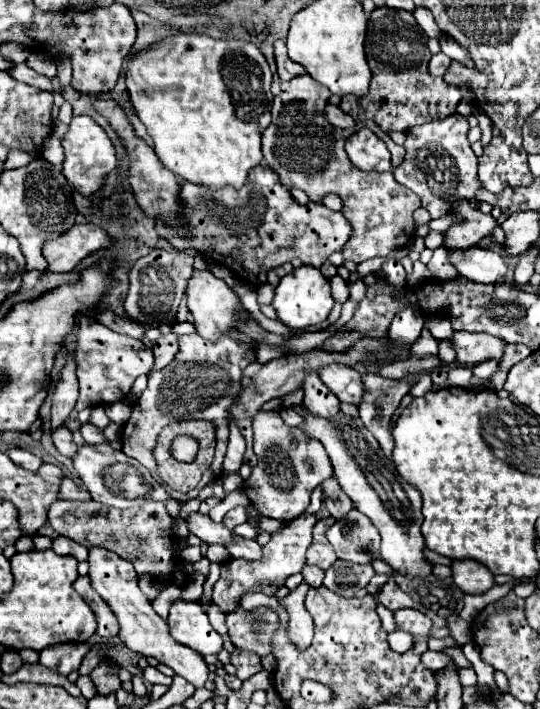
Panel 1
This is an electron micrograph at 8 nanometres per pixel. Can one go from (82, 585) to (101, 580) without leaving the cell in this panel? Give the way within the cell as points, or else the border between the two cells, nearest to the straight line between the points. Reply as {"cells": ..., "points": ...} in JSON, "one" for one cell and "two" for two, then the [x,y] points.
{"cells":"two","points":[[88,576],[94,591],[108,604],[108,607],[110,607],[115,618],[118,620],[119,631],[117,635]]}

